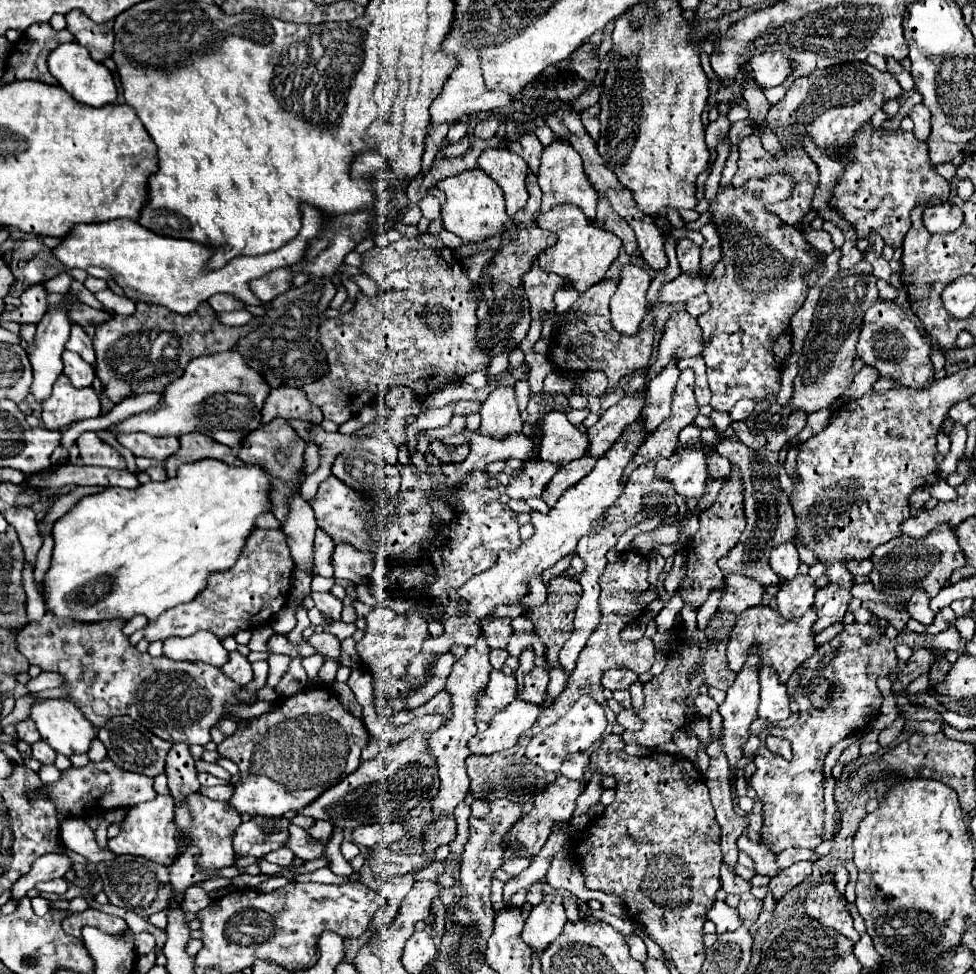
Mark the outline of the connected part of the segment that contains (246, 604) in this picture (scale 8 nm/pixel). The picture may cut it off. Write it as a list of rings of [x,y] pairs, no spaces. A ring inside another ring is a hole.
[[[254,528],[246,542],[244,554],[238,558],[234,568],[212,574],[206,590],[202,590],[202,594],[198,594],[192,602],[166,610],[154,624],[148,622],[144,636],[152,642],[166,640],[168,636],[192,636],[198,630],[208,630],[218,638],[224,638],[258,624],[266,624],[286,604],[292,584],[292,570],[294,562],[286,546],[286,534],[282,530]]]

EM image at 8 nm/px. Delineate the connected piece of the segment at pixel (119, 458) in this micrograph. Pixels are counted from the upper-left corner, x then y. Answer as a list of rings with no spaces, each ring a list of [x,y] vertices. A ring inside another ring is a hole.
[[[82,432],[76,440],[76,446],[80,450],[82,464],[86,466],[108,466],[118,470],[126,468],[124,456],[104,440],[100,440],[96,432]]]

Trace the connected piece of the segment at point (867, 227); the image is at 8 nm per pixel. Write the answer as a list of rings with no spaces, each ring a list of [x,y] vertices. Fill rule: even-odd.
[[[866,124],[860,134],[856,134],[850,148],[850,162],[834,188],[832,206],[854,224],[858,238],[868,238],[870,232],[878,232],[888,246],[900,248],[912,226],[910,212],[932,198],[940,198],[942,202],[948,200],[950,184],[930,166],[926,142],[920,142],[912,132],[898,130],[886,134],[882,128],[872,130],[872,126]]]

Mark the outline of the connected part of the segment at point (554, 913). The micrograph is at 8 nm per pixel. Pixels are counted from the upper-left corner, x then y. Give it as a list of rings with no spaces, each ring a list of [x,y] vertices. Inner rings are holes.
[[[546,894],[538,906],[532,906],[522,934],[524,942],[532,950],[542,952],[550,942],[560,936],[564,924],[568,922],[562,900],[564,898],[560,894]]]

